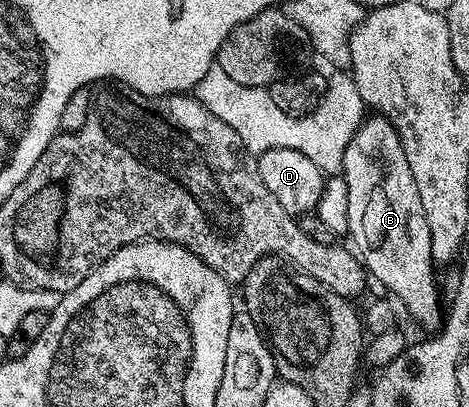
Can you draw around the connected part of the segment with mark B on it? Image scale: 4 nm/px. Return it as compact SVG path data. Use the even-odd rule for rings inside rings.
M365 116L354 139L350 139L346 147L342 176L346 179L346 191L350 195L347 236L352 237L351 248L364 262L365 270L371 276L373 273L393 293L391 296L397 302L400 300L404 304L405 311L422 328L432 329L428 331L439 330L442 324L442 309L440 313L440 289L436 286L438 269L432 259L430 227L426 224L422 199L418 199L418 187L414 184L414 175L410 175L410 163L406 163L398 131L385 117Z

